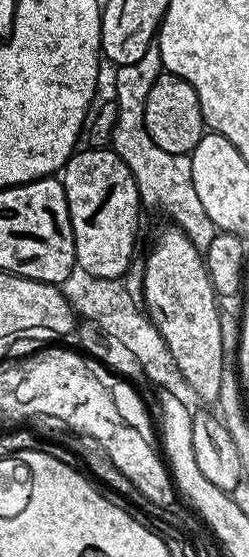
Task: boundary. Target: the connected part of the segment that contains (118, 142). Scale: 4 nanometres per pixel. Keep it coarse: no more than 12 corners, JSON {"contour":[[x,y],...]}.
{"contour":[[150,48],[117,68],[111,149],[139,196],[200,251],[217,235],[187,154],[163,152],[143,108],[163,72]]}

